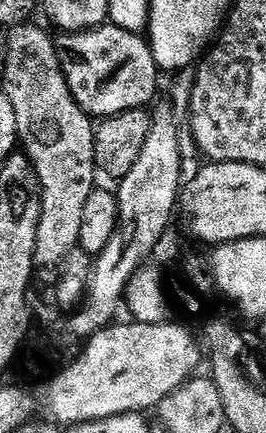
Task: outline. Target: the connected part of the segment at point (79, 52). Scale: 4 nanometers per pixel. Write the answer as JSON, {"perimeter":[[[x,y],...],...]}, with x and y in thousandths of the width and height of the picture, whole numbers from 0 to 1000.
{"perimeter":[[[395,55],[353,69],[241,74],[207,90],[211,127],[278,231],[361,277],[538,254],[586,217],[594,155],[571,111],[530,81]]]}

